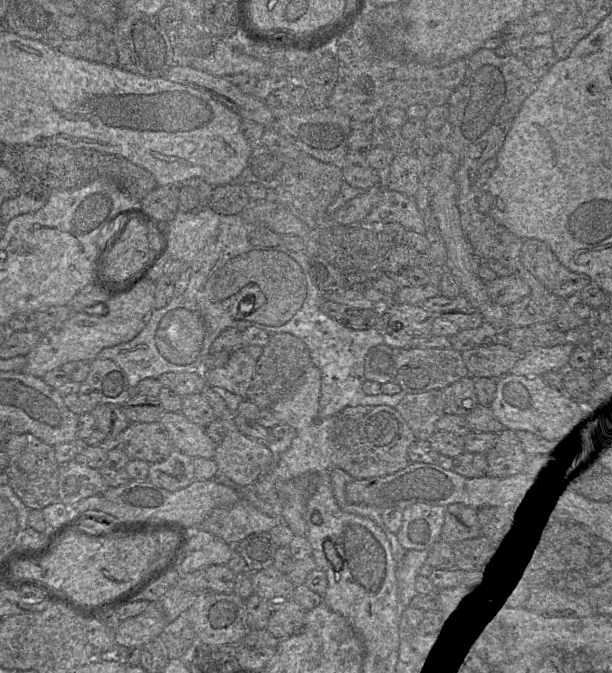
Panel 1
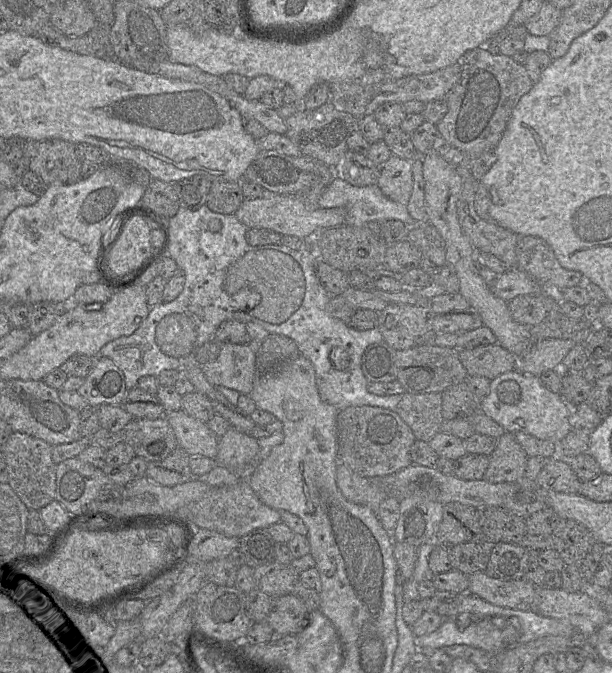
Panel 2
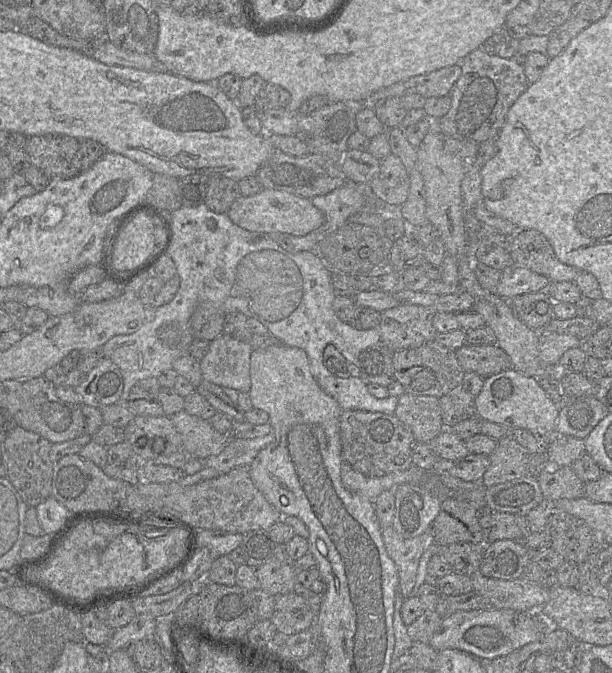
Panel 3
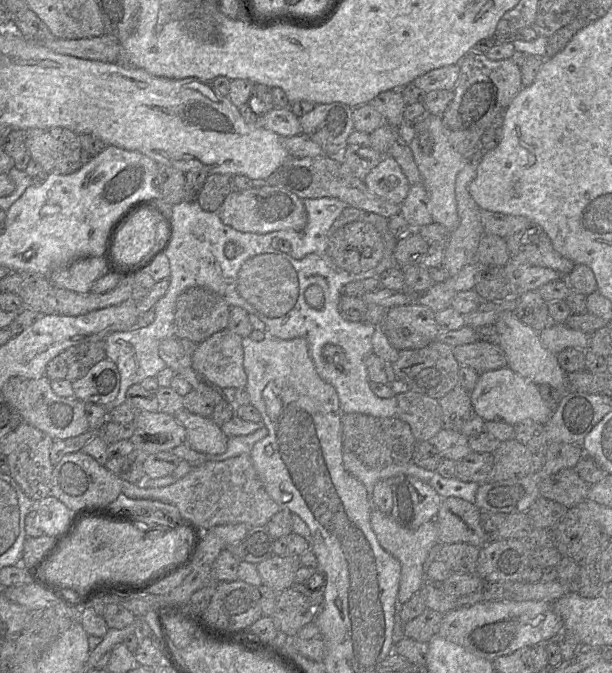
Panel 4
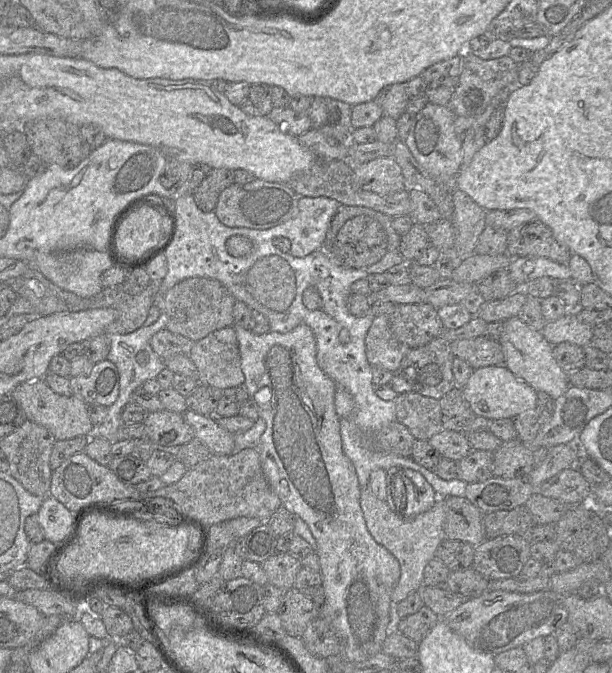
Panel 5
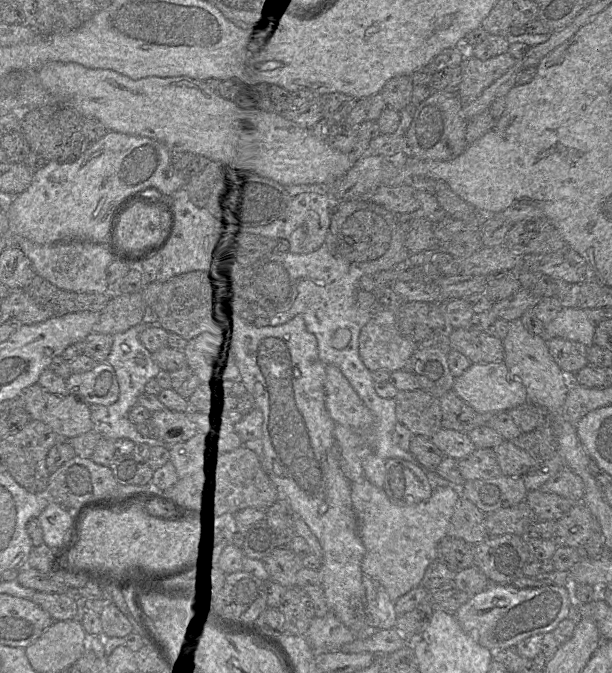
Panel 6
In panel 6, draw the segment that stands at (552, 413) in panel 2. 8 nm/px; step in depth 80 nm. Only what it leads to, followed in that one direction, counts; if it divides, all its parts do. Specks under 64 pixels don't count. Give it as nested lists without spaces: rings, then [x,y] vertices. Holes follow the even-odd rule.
[[[504,362],[472,363],[454,379],[452,390],[477,413],[508,412],[510,409],[528,402],[524,385],[512,378]]]

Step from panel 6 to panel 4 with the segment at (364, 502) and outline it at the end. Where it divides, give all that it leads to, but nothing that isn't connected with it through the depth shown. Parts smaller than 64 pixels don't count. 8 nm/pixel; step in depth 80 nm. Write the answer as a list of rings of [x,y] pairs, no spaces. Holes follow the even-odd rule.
[[[373,508],[371,511],[370,522],[379,544],[401,564],[397,600],[400,604],[403,604],[415,593],[418,593],[422,585],[426,582],[424,562],[430,549],[436,543],[439,543],[436,522],[435,520],[431,520],[415,530],[409,530],[401,527],[390,515],[386,515],[376,508]]]

